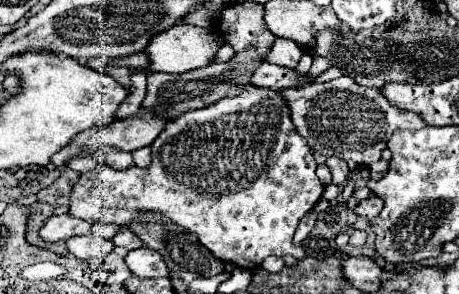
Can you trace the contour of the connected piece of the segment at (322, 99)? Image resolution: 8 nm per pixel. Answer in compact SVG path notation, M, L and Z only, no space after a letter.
M342 75L328 83L306 83L296 89L282 89L280 93L282 93L282 99L290 107L290 117L292 117L296 131L308 141L308 145L314 151L322 153L324 157L336 155L344 161L354 161L358 165L370 165L370 163L378 161L380 151L386 149L386 143L396 129L422 129L426 125L426 121L418 113L404 111L404 109L398 109L396 105L390 105L390 101L386 101L386 97L382 97L382 93L378 89L360 87L348 75Z

